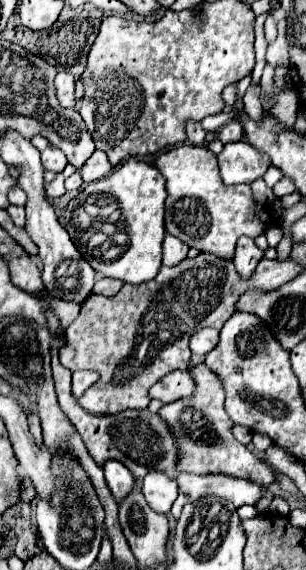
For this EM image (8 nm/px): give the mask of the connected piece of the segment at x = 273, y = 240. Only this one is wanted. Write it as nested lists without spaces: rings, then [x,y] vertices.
[[[278,224],[268,227],[265,232],[269,247],[275,248],[283,237],[283,231]]]

